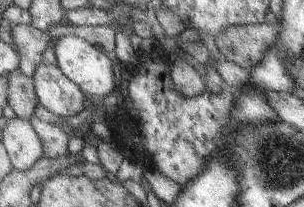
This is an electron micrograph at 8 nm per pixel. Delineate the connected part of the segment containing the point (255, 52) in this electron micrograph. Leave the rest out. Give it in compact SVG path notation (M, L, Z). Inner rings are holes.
M270 19L262 23L236 24L226 27L213 35L219 55L244 69L250 70L277 41L276 21Z

